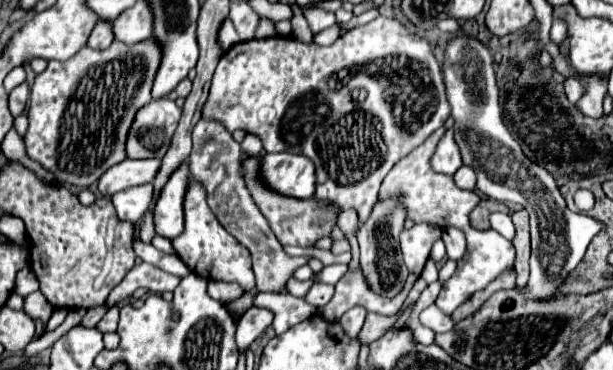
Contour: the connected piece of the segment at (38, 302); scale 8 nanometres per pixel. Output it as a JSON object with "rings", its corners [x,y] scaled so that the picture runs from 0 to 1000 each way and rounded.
{"rings":[[[59,786],[59,792],[49,792],[42,808],[39,808],[39,841],[52,857],[52,862],[65,862],[69,873],[78,873],[82,851],[85,851],[85,830],[82,819],[75,814],[75,803]]]}

